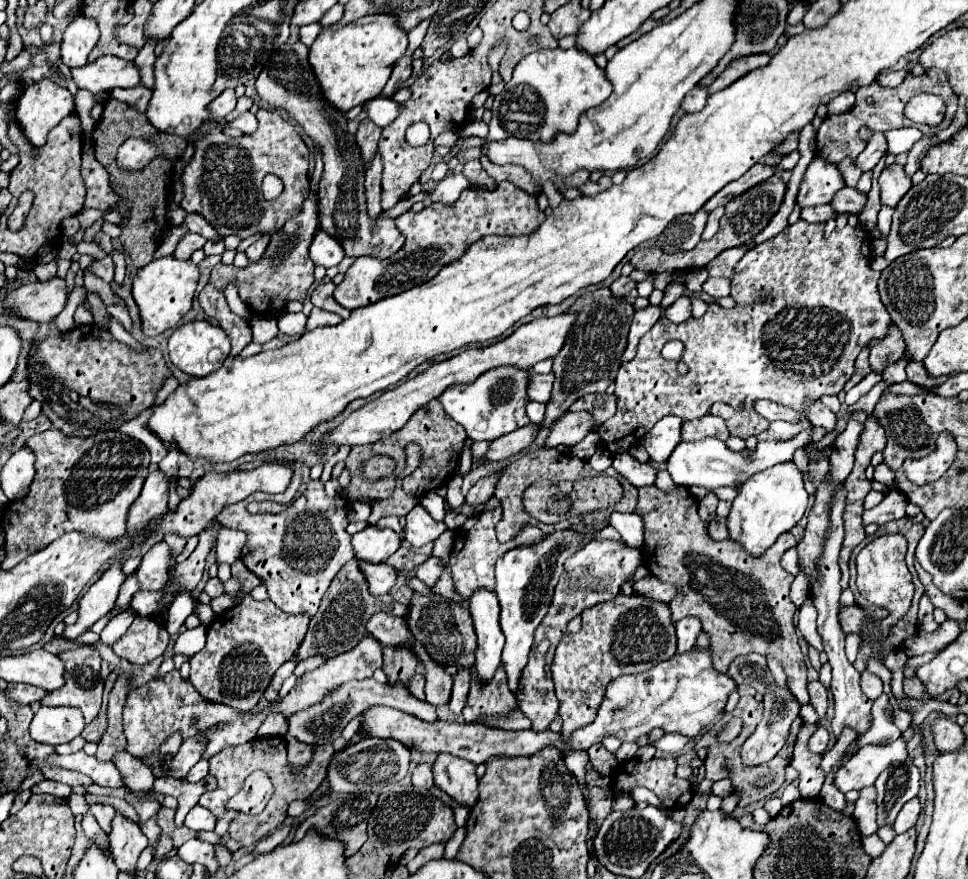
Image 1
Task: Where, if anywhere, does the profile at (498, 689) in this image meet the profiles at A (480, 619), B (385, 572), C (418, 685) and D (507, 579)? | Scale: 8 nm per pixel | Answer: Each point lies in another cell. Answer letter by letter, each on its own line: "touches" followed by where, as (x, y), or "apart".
A: touches (482, 679)
B: apart
C: apart
D: touches (507, 679)

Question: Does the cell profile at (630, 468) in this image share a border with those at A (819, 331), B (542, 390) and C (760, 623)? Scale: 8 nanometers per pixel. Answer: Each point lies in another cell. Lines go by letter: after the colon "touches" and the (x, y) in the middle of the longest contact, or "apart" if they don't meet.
A: touches (620, 452)
B: apart
C: touches (646, 485)

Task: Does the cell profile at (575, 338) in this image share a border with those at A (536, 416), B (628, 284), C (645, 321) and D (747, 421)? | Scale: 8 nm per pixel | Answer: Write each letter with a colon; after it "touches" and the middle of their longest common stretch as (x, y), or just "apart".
A: touches (545, 413)
B: touches (614, 295)
C: touches (627, 336)
D: apart

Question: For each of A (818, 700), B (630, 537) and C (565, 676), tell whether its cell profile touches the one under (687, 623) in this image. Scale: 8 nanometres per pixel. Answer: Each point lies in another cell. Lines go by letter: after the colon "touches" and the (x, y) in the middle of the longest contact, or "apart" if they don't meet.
A: apart
B: apart
C: touches (676, 637)

